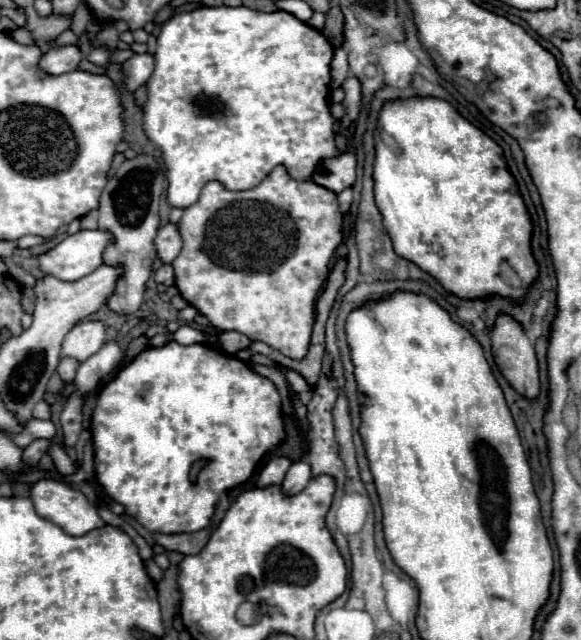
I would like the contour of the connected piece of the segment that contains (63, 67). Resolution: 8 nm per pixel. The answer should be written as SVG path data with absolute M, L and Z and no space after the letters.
M54 46L50 52L42 56L38 66L48 76L60 76L76 70L80 60L82 60L82 52L76 46L64 46L64 48Z

